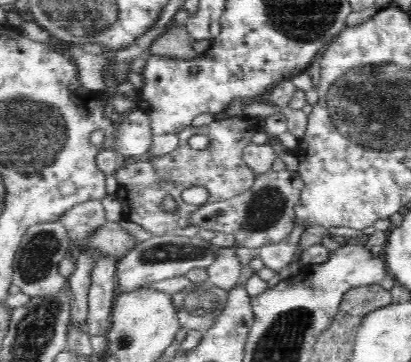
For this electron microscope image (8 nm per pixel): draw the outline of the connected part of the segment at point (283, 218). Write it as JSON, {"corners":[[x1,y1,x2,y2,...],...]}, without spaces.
{"corners":[[272,170,257,174,250,190,217,203,204,203,190,216,190,225,235,236,235,246,259,249,268,243,281,243,294,228,294,209,301,197,304,181,294,170]]}

